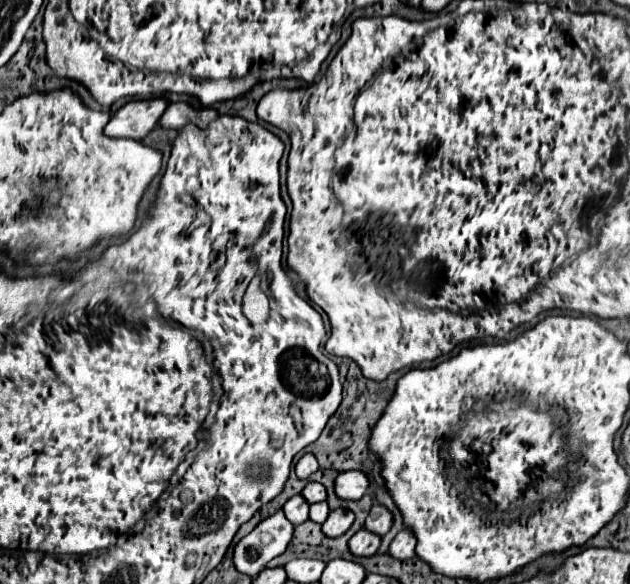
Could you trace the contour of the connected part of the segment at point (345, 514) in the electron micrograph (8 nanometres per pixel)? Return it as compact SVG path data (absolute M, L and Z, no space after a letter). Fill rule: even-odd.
M335 509L329 513L327 521L321 525L321 529L327 533L327 537L335 539L335 537L341 537L353 523L355 515L351 511L345 511L345 509Z

